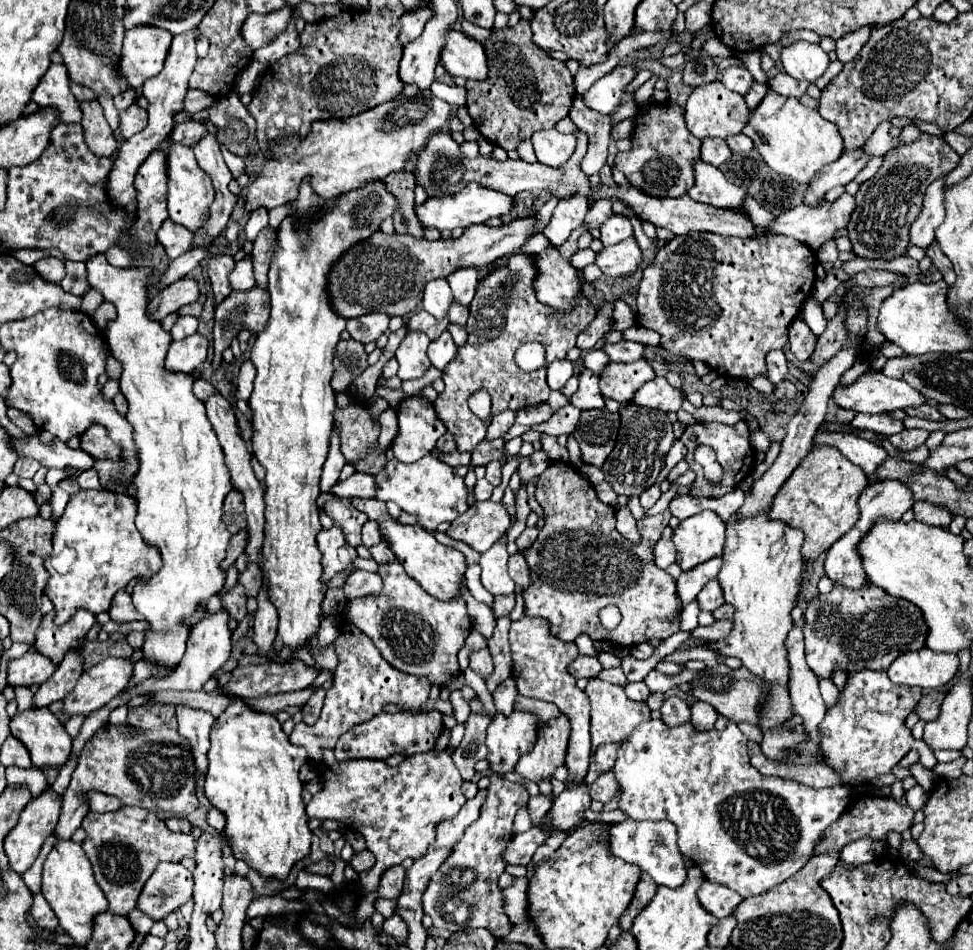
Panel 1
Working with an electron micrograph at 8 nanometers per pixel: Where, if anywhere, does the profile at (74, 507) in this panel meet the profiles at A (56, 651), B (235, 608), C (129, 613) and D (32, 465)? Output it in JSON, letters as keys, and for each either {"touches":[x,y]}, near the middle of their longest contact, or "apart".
{"A":{"touches":[72,616]},"B":"apart","C":{"touches":[113,597]},"D":"apart"}

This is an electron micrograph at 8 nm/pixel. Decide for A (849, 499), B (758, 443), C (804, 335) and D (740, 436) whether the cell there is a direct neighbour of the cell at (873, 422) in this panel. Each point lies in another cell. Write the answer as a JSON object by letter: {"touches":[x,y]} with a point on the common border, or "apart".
{"A":"apart","B":"apart","C":"apart","D":"apart"}

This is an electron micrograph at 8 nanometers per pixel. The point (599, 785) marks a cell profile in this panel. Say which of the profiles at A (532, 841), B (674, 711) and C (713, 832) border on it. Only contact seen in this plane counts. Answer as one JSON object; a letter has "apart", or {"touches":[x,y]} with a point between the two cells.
{"A":"apart","B":"apart","C":{"touches":[616,781]}}

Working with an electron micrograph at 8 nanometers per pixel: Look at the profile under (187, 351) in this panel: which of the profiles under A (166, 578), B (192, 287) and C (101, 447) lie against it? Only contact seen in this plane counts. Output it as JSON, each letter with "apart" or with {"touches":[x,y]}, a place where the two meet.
{"A":{"touches":[171,369]},"B":"apart","C":"apart"}

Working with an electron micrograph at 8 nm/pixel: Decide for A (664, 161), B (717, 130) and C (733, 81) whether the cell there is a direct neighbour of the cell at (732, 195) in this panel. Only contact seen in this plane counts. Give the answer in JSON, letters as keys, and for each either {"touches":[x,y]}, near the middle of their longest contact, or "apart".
{"A":{"touches":[693,174]},"B":"apart","C":"apart"}

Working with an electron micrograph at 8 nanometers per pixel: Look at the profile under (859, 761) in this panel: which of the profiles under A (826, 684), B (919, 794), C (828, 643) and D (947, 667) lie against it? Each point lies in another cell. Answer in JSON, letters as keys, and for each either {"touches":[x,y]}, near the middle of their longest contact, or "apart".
{"A":{"touches":[835,701]},"B":"apart","C":{"touches":[867,668]},"D":{"touches":[902,684]}}

